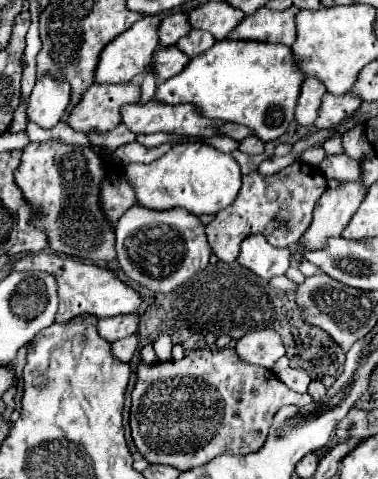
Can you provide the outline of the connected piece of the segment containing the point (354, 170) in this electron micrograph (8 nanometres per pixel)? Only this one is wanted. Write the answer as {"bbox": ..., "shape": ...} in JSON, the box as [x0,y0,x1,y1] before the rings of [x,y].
{"bbox":[320,153,360,181],"shape":[[[346,153],[324,157],[320,163],[320,171],[326,179],[338,179],[338,181],[356,181],[360,177],[360,165]]]}

